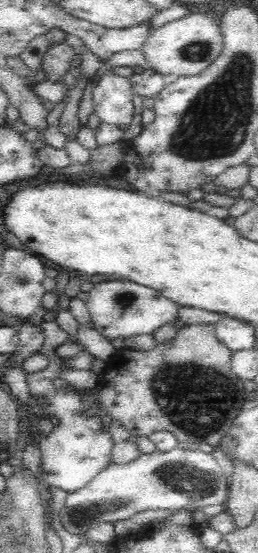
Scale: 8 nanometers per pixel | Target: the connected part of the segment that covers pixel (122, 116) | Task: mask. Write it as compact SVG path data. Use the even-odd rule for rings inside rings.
M113 69L103 72L93 88L95 114L102 122L128 128L134 111L131 78L115 74Z

